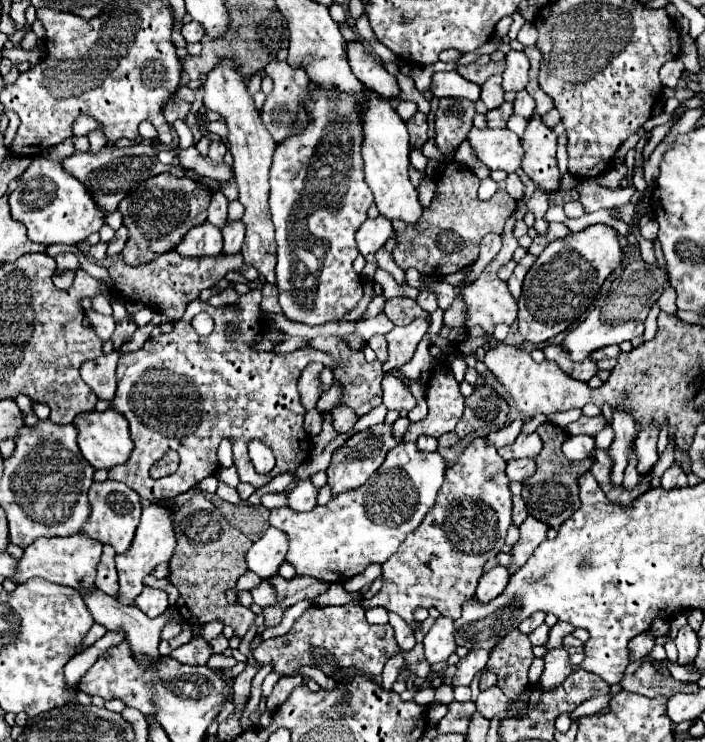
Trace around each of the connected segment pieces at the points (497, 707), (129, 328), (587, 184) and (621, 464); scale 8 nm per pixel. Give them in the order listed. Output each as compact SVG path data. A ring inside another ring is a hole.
M490 687L486 691L482 691L476 699L476 709L486 717L486 719L494 719L500 713L506 711L506 703L510 703L506 699L506 695L502 695L502 691L498 691L498 687Z
M130 317L122 319L122 321L116 325L116 331L114 331L114 335L112 335L114 349L120 349L122 343L124 343L124 339L126 339L128 335L132 335L134 331L136 331L136 323L134 323Z
M580 179L578 189L586 189L586 191L580 191L580 203L582 203L586 213L592 213L592 211L598 211L598 209L620 207L620 205L628 203L632 193L634 193L634 187L614 189L614 191L604 189L596 183L596 179Z
M616 407L614 415L612 415L612 429L616 433L614 443L608 449L608 455L614 459L614 465L612 465L612 483L622 483L624 469L628 465L628 449L630 449L630 443L632 443L632 439L636 435L634 415L628 413L628 411L624 411L622 407Z

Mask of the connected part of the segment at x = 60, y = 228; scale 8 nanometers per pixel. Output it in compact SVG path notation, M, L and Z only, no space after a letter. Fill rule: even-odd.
M38 157L20 175L18 187L10 195L10 211L14 219L22 221L28 229L28 239L36 243L66 243L78 245L90 233L100 231L104 225L104 213L96 205L92 193L76 177L68 175L58 161Z

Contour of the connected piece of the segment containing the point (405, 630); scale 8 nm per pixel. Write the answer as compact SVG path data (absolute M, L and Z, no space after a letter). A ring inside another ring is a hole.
M388 613L388 615L390 615L390 625L394 627L394 633L396 633L396 643L398 643L404 651L410 651L410 649L416 645L416 639L414 639L412 629L410 629L396 613Z

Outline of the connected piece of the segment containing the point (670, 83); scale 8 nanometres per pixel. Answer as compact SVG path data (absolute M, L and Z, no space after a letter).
M680 58L672 59L665 63L660 71L659 76L663 87L674 88L684 71L684 66Z

